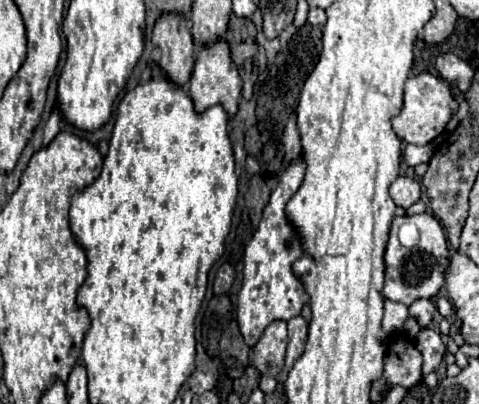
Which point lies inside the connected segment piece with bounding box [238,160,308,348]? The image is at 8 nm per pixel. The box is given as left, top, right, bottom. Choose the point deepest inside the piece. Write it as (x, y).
(270, 291)

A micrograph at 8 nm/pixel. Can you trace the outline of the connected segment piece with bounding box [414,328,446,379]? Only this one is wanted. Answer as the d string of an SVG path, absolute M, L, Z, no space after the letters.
M422 328L422 330L418 332L418 336L414 338L414 344L416 344L416 348L422 352L422 377L424 379L432 370L438 368L438 364L440 364L442 358L444 358L446 346L444 346L440 334L434 332L434 330L430 330L430 328Z

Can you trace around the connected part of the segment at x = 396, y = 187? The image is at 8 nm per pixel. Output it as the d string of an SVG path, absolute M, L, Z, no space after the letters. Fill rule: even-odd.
M400 176L392 186L390 186L390 196L396 202L396 206L410 208L414 202L420 200L420 184L414 178Z

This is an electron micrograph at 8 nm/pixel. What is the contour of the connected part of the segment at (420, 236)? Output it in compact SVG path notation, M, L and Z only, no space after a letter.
M432 214L394 218L386 246L386 284L384 298L410 306L418 298L432 298L444 284L444 272L450 262L446 234Z

